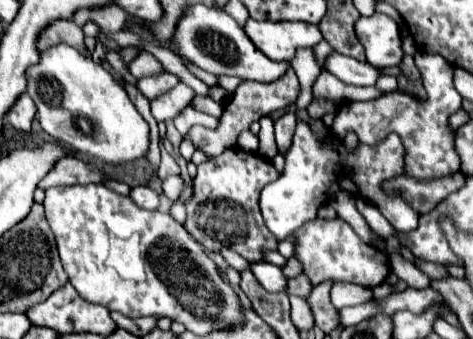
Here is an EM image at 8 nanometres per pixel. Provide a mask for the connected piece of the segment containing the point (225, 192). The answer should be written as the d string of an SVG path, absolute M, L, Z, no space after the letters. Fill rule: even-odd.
M226 148L216 164L198 166L198 170L200 168L212 168L212 184L210 174L206 174L208 184L198 182L194 198L186 204L188 220L184 228L190 232L190 236L212 252L220 252L222 246L232 248L248 262L260 262L262 250L276 250L278 242L274 240L274 236L270 236L270 232L266 232L258 208L258 196L262 188L278 178L278 172L270 164L270 160L258 154L242 152L240 148Z

